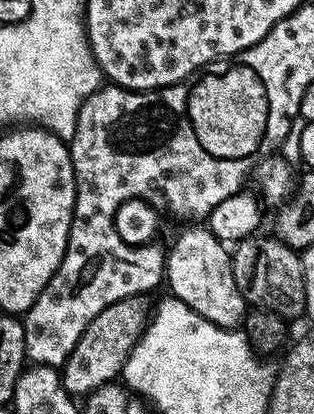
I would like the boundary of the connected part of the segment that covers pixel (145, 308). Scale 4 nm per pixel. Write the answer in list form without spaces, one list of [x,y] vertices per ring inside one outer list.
[[[145,294],[123,298],[122,301],[99,310],[99,314],[91,318],[87,330],[83,330],[79,342],[75,344],[75,350],[69,355],[61,372],[61,381],[65,383],[70,396],[88,397],[89,393],[99,390],[104,384],[114,383],[124,373],[128,352],[139,342],[139,338],[149,325],[149,299],[150,297]]]

